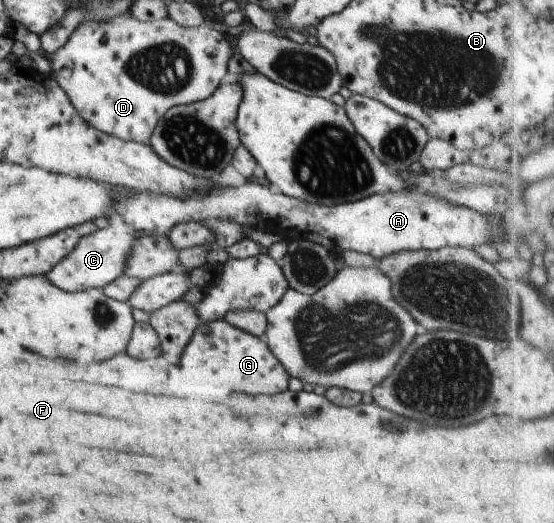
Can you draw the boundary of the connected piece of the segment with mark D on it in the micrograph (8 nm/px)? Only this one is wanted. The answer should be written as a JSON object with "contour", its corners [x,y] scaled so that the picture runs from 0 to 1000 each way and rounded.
{"contour":[[[211,31],[200,38],[150,38],[143,42],[135,55],[121,69],[117,82],[101,98],[96,99],[90,113],[87,113],[92,143],[103,157],[103,163],[117,176],[121,189],[128,195],[132,208],[139,220],[162,241],[184,250],[186,254],[213,262],[220,268],[240,268],[245,272],[267,277],[267,266],[274,252],[282,231],[305,208],[309,203],[323,199],[347,199],[348,195],[377,185],[386,170],[392,170],[406,151],[410,151],[410,117],[428,98],[403,65],[372,50],[370,44],[350,54],[332,54],[309,40],[303,33],[292,38],[280,38],[271,42],[253,42],[233,31]]]}

